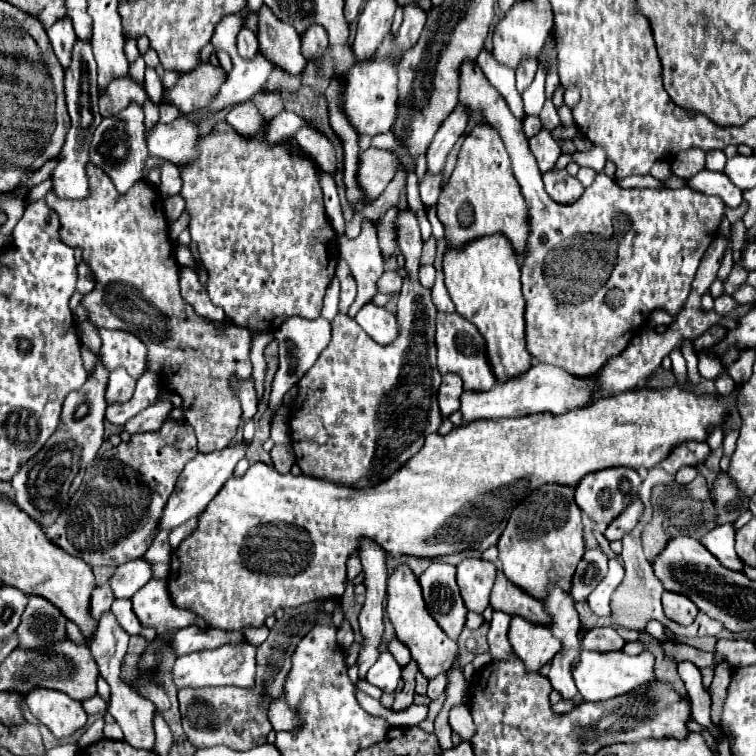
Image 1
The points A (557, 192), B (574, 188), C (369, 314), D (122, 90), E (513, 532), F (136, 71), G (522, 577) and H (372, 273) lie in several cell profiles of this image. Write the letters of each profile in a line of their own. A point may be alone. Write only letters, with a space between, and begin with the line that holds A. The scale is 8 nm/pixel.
A B
C
D
E G
F
H

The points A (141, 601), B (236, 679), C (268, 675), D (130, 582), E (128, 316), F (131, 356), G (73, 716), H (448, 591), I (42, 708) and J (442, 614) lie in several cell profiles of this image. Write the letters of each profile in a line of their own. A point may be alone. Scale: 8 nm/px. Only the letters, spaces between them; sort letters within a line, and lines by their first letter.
A
B
C
D
E
F
G I
H J

